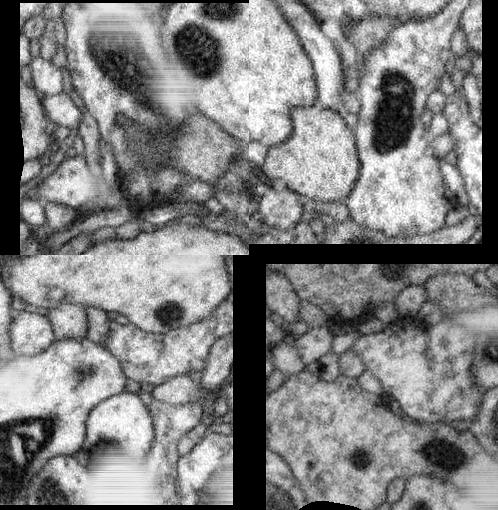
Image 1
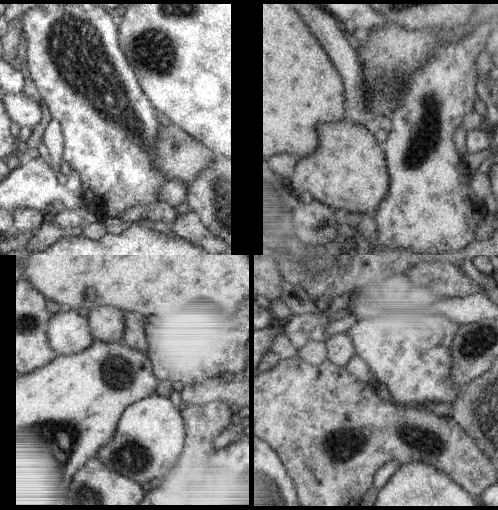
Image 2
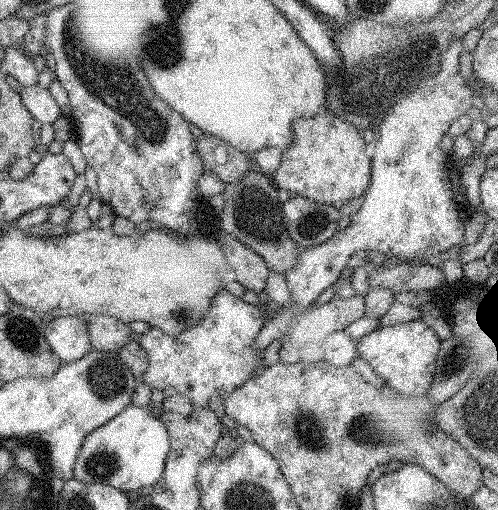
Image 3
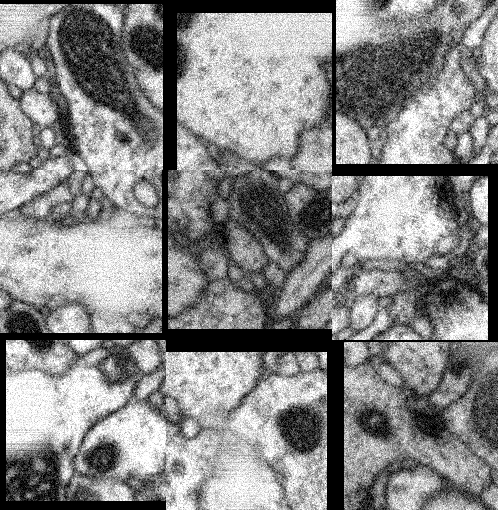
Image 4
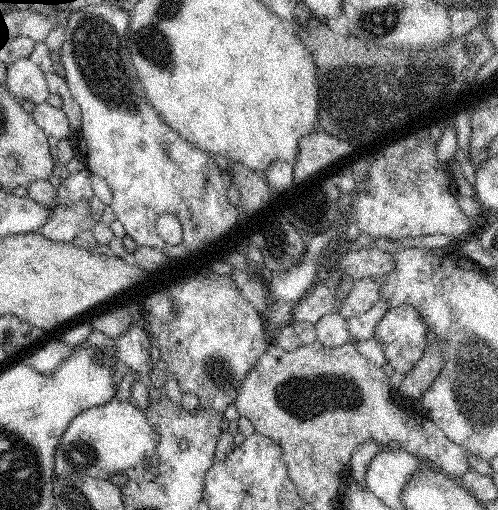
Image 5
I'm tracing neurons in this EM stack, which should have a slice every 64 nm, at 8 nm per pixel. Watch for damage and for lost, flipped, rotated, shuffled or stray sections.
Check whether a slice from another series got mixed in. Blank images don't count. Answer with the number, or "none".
none

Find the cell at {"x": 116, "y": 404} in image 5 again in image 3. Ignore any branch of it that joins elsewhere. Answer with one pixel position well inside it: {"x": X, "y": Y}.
{"x": 129, "y": 453}

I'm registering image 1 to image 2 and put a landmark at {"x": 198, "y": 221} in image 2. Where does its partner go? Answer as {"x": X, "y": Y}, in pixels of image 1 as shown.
{"x": 236, "y": 220}

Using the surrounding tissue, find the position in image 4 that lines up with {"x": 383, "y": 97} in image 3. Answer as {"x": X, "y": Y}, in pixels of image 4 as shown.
{"x": 386, "y": 91}

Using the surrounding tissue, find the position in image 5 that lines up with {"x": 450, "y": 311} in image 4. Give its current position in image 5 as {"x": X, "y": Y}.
{"x": 452, "y": 290}

